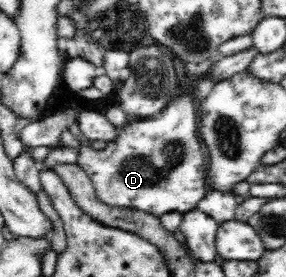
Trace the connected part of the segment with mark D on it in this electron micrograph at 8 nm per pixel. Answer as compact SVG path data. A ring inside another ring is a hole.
M184 87L184 91L180 91L179 95L177 95L177 97L173 99L173 101L167 103L167 107L165 107L165 109L163 109L163 111L161 111L159 115L153 115L153 117L147 117L147 119L143 120L130 120L129 123L127 123L125 126L121 126L117 133L117 137L115 137L113 141L109 141L106 147L101 150L93 149L89 140L83 135L83 132L81 132L79 128L78 115L85 109L82 108L81 97L77 96L76 102L74 102L74 105L72 107L70 107L75 109L75 113L77 114L77 116L75 118L75 121L69 127L69 130L70 133L79 140L79 143L81 145L76 163L79 164L83 168L83 171L85 171L85 173L90 177L90 180L93 184L93 189L95 189L95 196L97 196L97 200L99 200L99 202L109 207L125 207L130 208L132 211L145 211L147 213L150 213L151 215L156 215L157 217L160 217L161 215L163 215L163 213L173 213L173 211L175 211L175 213L181 214L187 213L187 211L195 209L198 206L199 201L206 197L207 193L209 192L209 190L205 186L208 178L208 169L207 163L205 163L205 161L207 161L207 157L205 157L205 153L203 153L201 150L203 146L201 146L200 135L198 135L200 113L198 113L197 103L195 103L193 95L191 94L191 92L185 92L186 89L187 88Z

